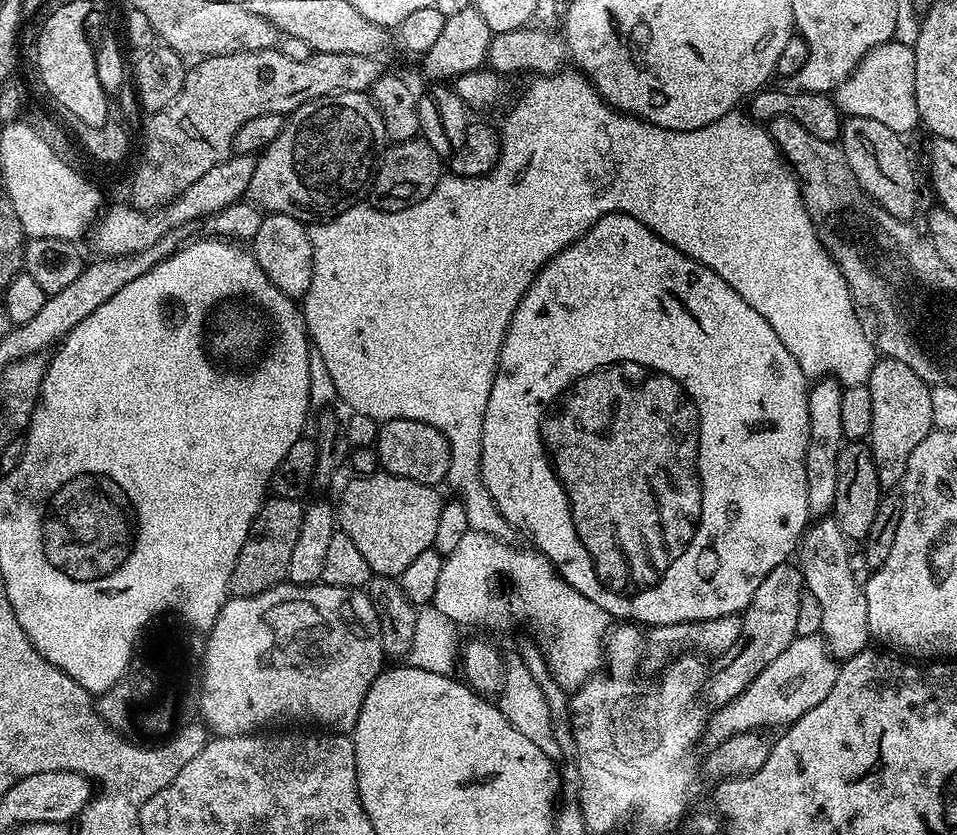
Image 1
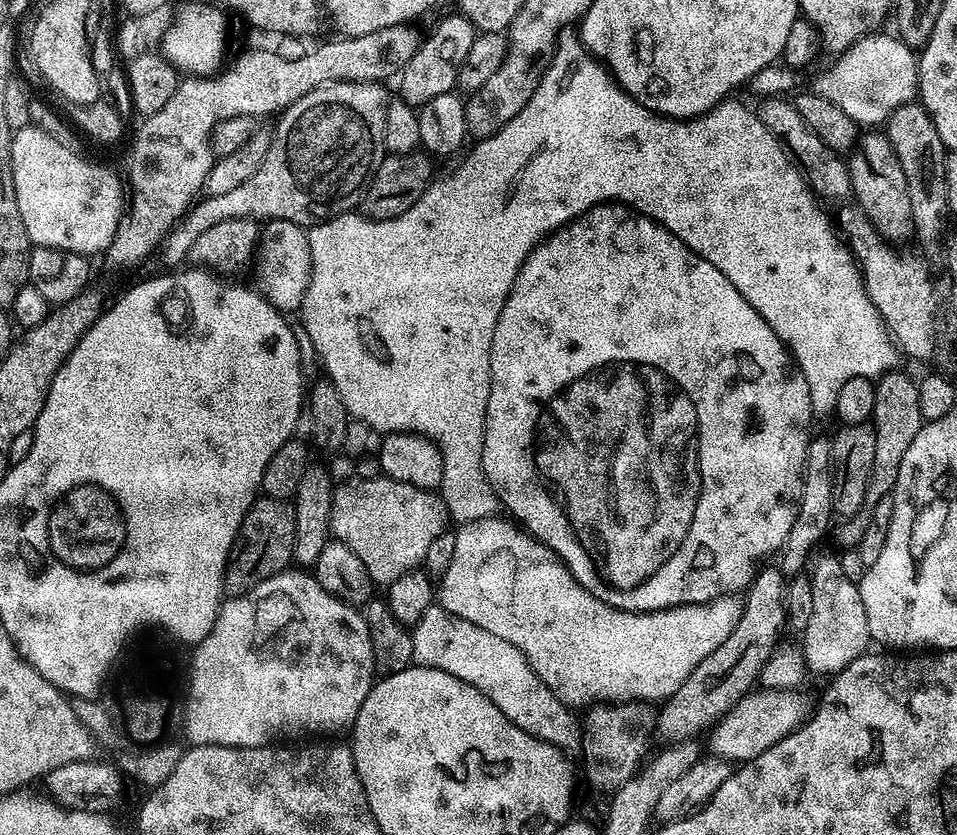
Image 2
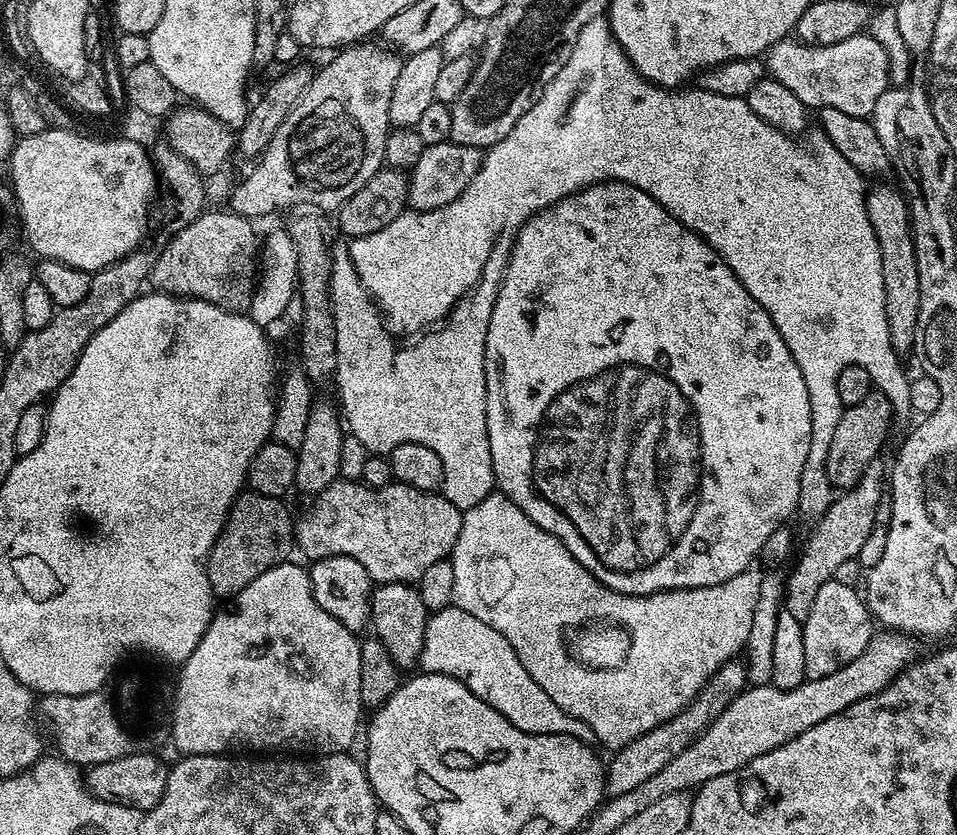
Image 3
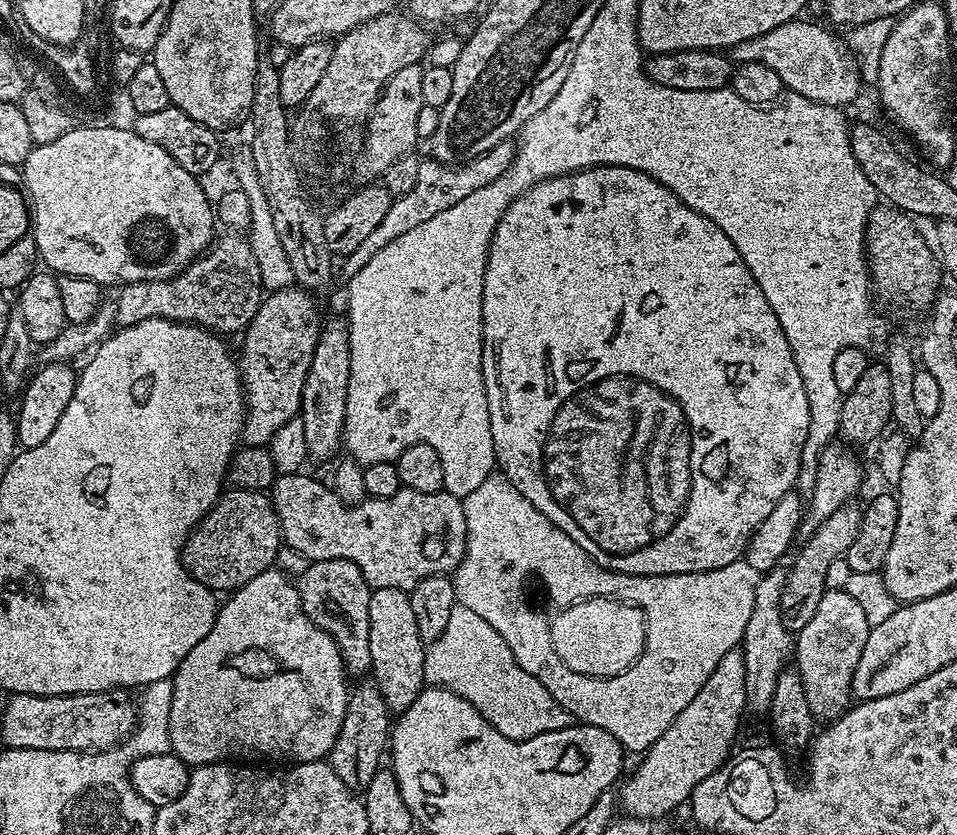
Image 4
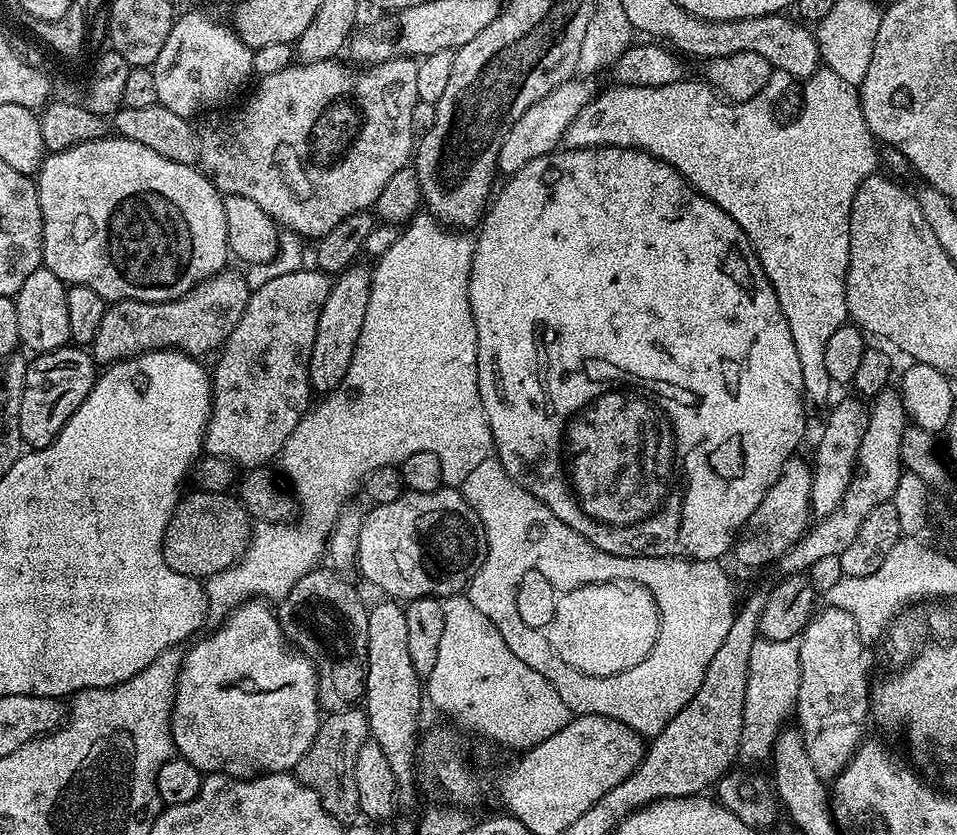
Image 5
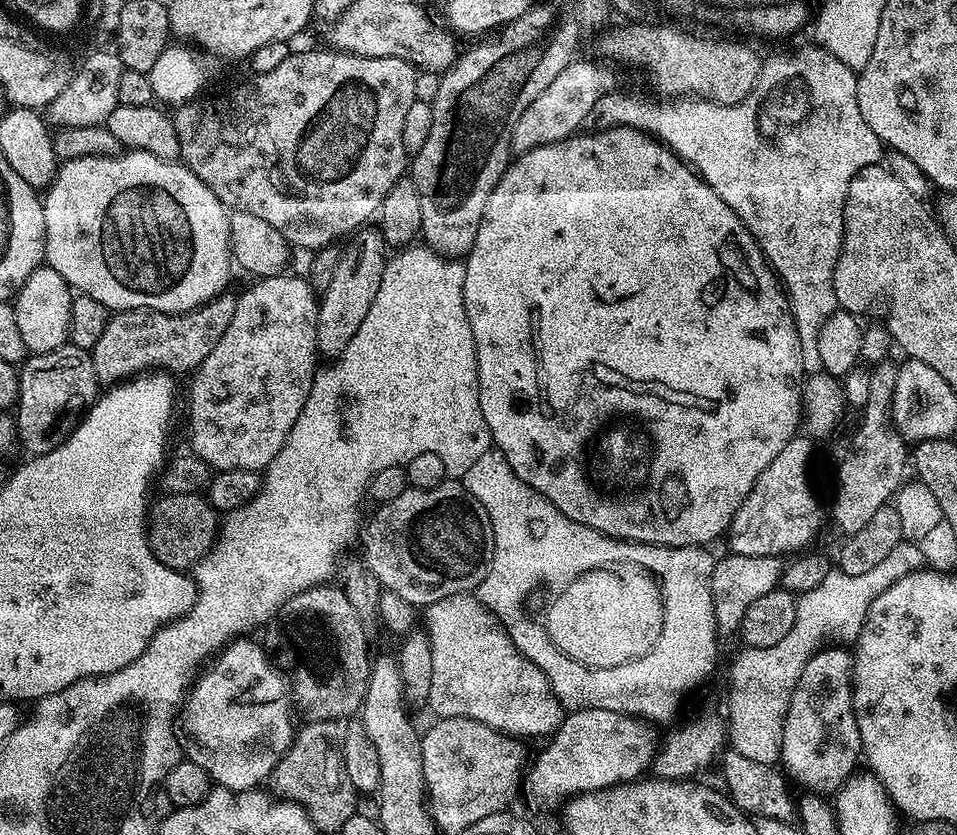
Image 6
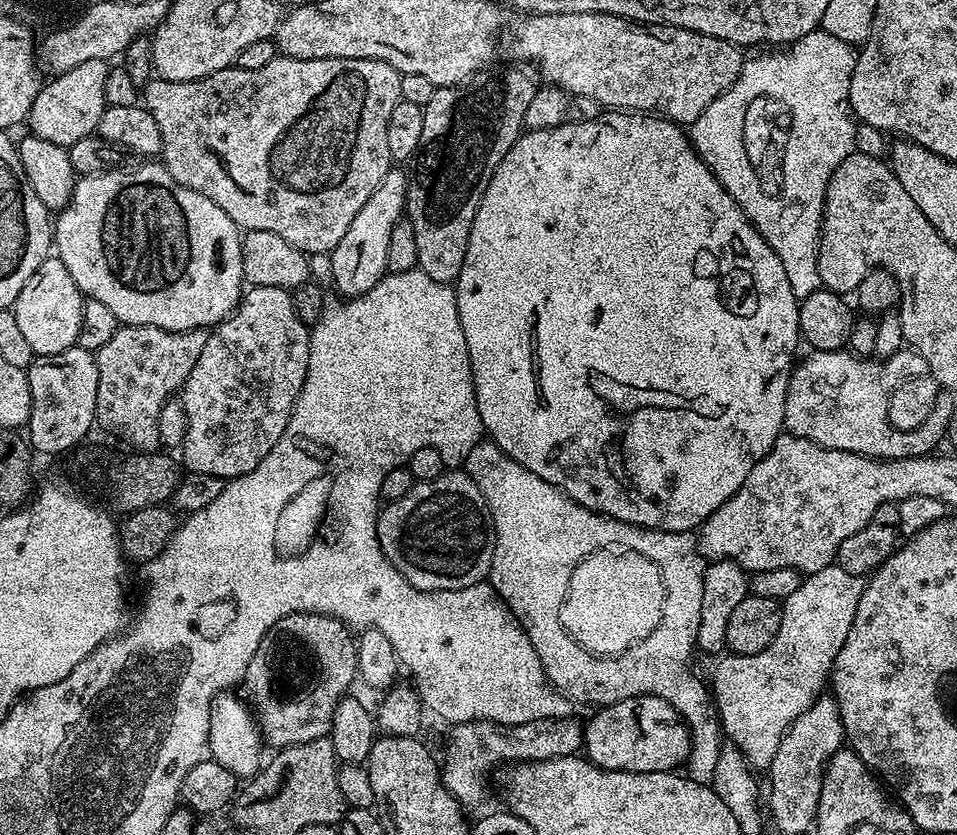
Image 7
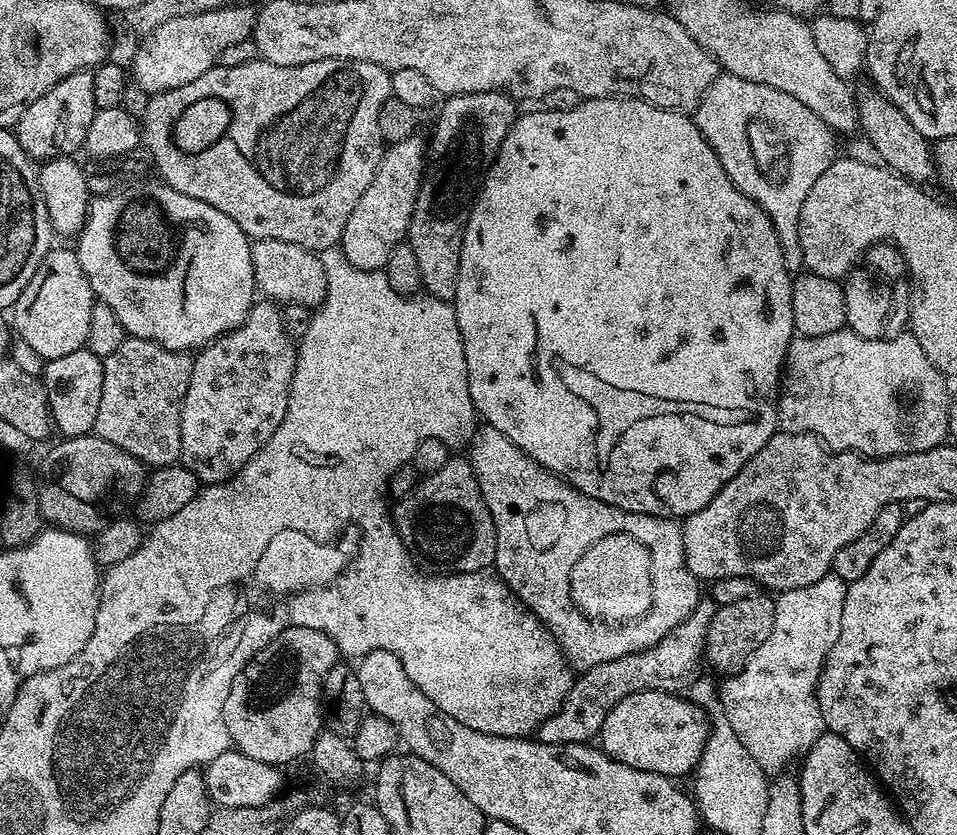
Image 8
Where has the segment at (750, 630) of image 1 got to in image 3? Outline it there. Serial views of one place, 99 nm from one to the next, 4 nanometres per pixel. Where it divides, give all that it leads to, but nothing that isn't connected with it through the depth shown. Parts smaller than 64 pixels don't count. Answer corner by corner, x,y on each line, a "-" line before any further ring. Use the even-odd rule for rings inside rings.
736,658
727,660
679,714
662,726
634,738
625,748
617,748
611,753
612,761
609,759
606,764
607,795
611,797
629,793
662,770
672,758
678,757
678,754
699,739
702,731
726,710
728,704
745,690
748,683
745,665

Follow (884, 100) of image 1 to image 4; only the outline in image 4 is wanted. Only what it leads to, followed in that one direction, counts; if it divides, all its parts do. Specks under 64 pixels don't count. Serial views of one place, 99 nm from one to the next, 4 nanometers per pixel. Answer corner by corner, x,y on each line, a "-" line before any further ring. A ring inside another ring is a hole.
797,18
782,26
774,26
774,30
766,30
766,34
734,46
730,50
731,59
740,64
762,62
764,66
770,66
770,70
774,70
774,74
782,78
789,93
823,104
848,106
848,103
859,94
860,86
862,87
861,71
857,61
843,43
840,45
827,32
829,29
823,23
811,24
804,19

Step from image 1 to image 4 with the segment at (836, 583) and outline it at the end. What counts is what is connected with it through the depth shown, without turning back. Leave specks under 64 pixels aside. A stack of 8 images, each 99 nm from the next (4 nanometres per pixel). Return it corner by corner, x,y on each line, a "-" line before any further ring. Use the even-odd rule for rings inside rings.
828,590
822,602
818,602
814,618
810,618
810,622
795,633
794,667
800,673
802,686
806,690
806,702
810,702
810,710
817,721
836,720
853,703
852,679
858,658
862,658
862,646
866,646
868,630
866,613
858,601
845,590

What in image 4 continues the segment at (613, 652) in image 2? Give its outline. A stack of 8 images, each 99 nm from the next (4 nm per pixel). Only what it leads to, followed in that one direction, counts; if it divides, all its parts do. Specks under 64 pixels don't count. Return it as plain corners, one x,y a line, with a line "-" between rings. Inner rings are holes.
494,470
468,496
463,497
464,517
468,531
468,552
464,561
457,566
454,573
456,585
456,602
465,604
474,614
479,614
498,634
502,634
502,642
510,646
510,654
526,670
526,674
534,674
546,690
579,723
598,726
608,734
614,734
624,748
625,753
643,754
648,751
658,738
686,710
693,700
694,694
702,690
706,678
714,674
714,666
728,652
733,652
744,639
746,624
751,612
755,610
755,590
758,588
761,573
754,570
744,559
730,562
730,566
722,566
709,572
691,572
690,574
662,574
661,576
639,576
638,574
622,574
612,572
603,566
570,534
558,530
534,502
522,498
518,494
518,486
510,482
504,473
-
528,576
537,576
544,592
556,603
556,606
576,604
580,600
589,600
595,596
610,596
613,600
623,600
626,604
635,604
644,614
644,651
632,667
617,676
587,676
572,672
558,658
550,638
550,620
546,615
539,616
528,605
528,596
524,593
524,583

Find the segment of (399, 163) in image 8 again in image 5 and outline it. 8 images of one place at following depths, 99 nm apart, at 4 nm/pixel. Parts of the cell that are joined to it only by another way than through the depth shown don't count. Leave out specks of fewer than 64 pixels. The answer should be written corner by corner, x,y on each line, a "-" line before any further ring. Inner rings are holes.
363,262
351,264
346,271
333,279
326,306
322,306
322,314
318,318
318,334
314,334
314,350
310,358
308,379
312,384
313,393
333,392
342,382
342,378
346,378
346,370
350,370
350,358
354,358
358,338
368,320
371,285
372,268

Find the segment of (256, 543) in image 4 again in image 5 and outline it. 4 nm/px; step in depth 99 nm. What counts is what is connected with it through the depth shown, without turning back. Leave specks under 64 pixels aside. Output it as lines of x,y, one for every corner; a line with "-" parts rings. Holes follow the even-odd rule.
192,490
189,496
187,493
176,505
174,514
166,526
166,534
162,542
162,554
166,558
166,566
170,566
170,570
174,570
178,574
186,574
197,578
207,578
218,574
236,563
244,555
244,551
248,548
248,542
252,538
253,527
253,517
244,507
244,501
235,495
228,492

